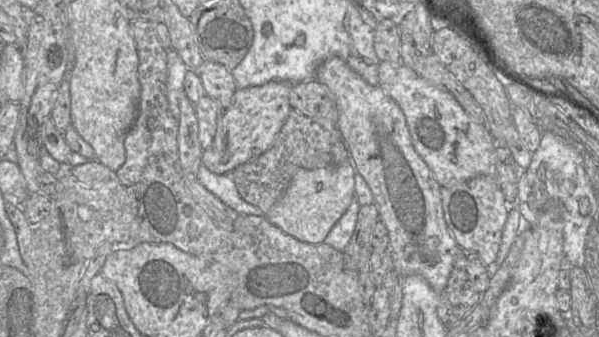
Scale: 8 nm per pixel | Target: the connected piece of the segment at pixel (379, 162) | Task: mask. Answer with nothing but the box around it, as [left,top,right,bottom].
[315,57,461,294]

